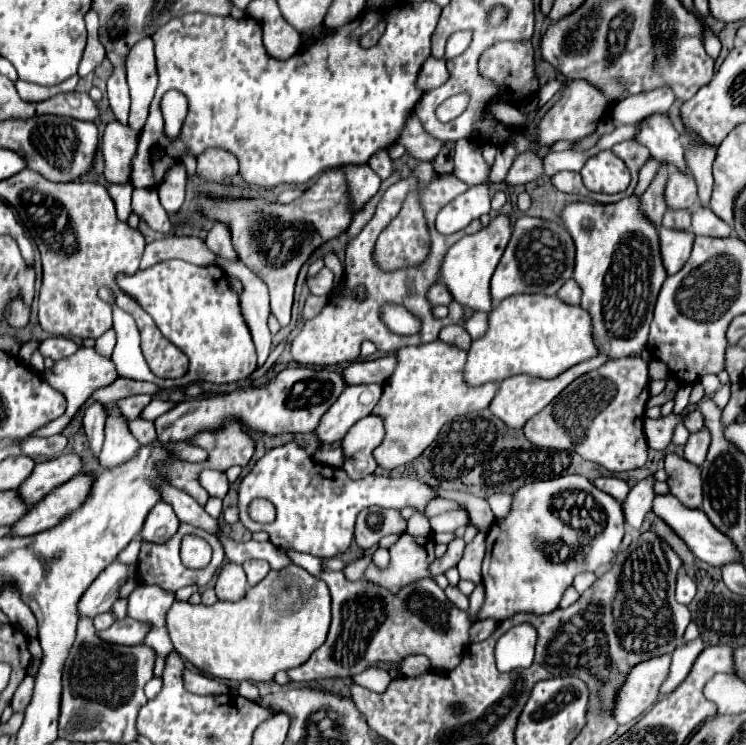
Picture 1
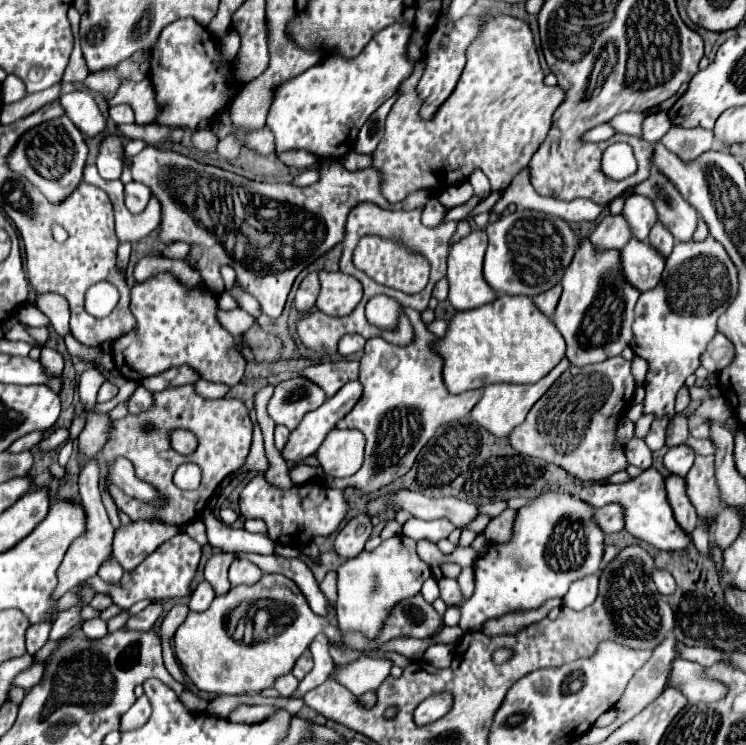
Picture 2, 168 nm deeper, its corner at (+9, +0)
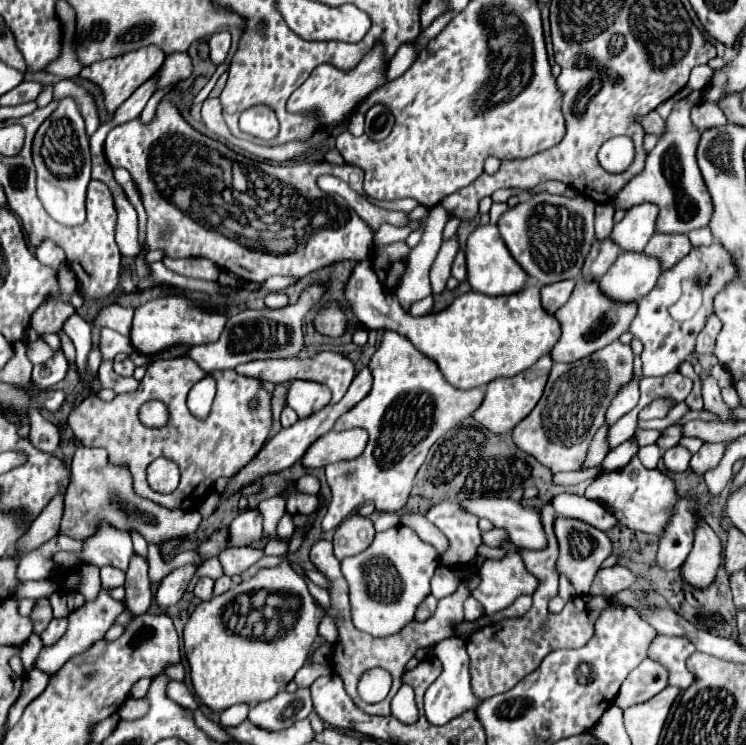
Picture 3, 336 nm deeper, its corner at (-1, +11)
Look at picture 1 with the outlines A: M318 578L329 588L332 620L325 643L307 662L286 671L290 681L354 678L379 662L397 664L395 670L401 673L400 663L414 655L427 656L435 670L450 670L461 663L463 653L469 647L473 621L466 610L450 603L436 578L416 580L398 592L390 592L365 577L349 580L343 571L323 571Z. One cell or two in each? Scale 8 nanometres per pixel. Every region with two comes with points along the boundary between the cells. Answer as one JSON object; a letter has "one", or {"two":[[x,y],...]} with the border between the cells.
{"A":"one"}

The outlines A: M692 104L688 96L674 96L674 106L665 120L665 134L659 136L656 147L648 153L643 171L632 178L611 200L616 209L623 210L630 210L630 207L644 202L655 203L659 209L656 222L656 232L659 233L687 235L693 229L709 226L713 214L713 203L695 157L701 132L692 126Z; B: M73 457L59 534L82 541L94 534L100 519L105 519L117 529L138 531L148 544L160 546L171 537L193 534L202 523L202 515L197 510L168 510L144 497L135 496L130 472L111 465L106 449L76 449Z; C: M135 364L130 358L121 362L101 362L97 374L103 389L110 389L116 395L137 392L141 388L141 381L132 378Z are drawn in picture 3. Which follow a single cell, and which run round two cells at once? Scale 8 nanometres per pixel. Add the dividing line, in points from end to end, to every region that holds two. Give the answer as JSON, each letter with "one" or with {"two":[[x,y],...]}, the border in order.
{"A":"one","B":"one","C":{"two":[[113,362],[112,368],[118,374],[131,378]]}}

